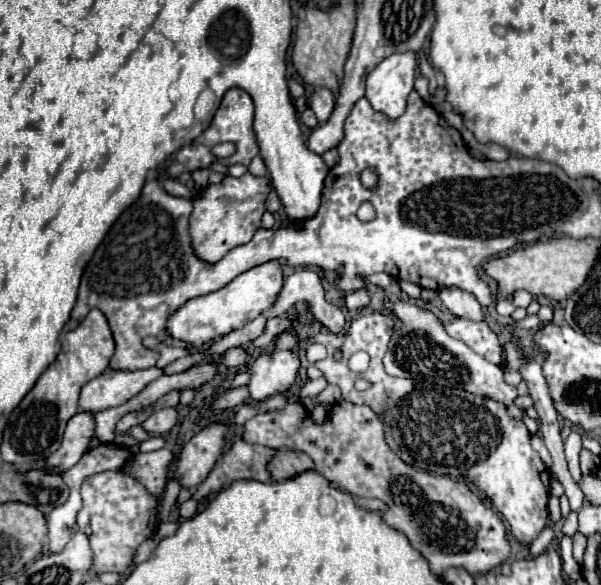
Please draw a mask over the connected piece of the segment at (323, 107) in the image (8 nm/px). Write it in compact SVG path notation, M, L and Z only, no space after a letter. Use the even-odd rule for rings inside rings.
M318 88L318 90L310 96L310 104L308 104L308 106L314 110L314 114L316 114L316 118L318 118L320 122L326 122L326 120L330 118L332 110L334 110L334 96L332 96L332 92L328 92L326 88Z

